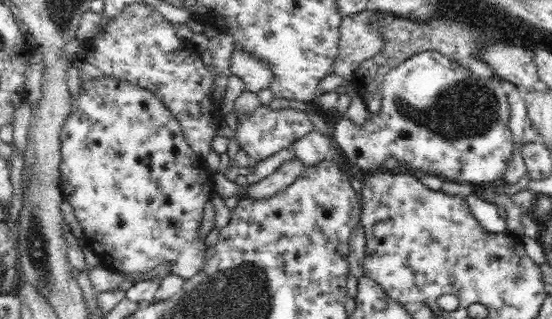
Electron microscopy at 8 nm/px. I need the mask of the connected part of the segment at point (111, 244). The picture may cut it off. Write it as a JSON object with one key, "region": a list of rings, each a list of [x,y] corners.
{"region":[[[101,80],[100,83],[91,84],[87,82],[82,86],[81,95],[76,99],[72,108],[72,116],[68,119],[60,137],[61,151],[64,154],[64,160],[60,165],[61,175],[65,182],[64,196],[66,201],[74,207],[78,222],[84,230],[84,240],[97,252],[98,262],[111,271],[123,273],[132,283],[133,279],[145,279],[147,273],[151,273],[157,265],[164,262],[174,262],[171,273],[179,275],[183,279],[199,273],[203,263],[205,246],[204,240],[197,240],[195,235],[197,235],[197,229],[201,223],[203,209],[209,206],[214,190],[213,174],[206,166],[204,159],[197,156],[185,141],[177,119],[169,113],[169,110],[165,109],[165,106],[155,96],[149,95],[149,92],[133,88],[127,83],[117,83],[117,80]]]}

